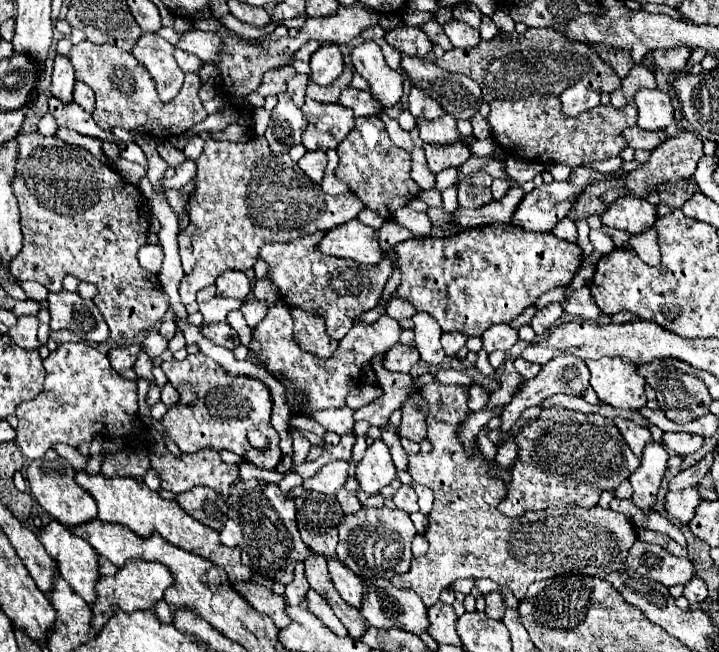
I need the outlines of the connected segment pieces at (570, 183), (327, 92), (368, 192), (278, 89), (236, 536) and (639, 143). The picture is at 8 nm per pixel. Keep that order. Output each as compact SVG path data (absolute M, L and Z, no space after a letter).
M576 166L570 174L568 180L564 182L552 182L552 184L542 184L536 186L530 194L524 196L524 200L518 204L518 210L512 216L512 224L524 228L524 230L534 230L534 232L552 232L552 228L560 222L560 218L566 218L566 214L570 212L570 208L574 206L576 198L580 196L580 192L584 192L584 188L588 188L590 182L594 180L610 180L610 178L622 178L624 174L600 174L594 172L590 168L584 166Z
M346 68L340 78L336 78L330 86L316 86L312 84L312 80L308 82L306 86L306 96L316 100L316 102L324 102L324 104L330 104L330 102L338 102L338 96L342 92L342 88L350 86L350 80L352 80L352 70Z
M380 116L356 118L356 128L338 146L340 164L336 176L350 184L352 192L364 202L366 208L380 212L386 220L392 218L394 210L408 206L418 198L420 186L410 178L410 156L404 148L398 148L384 128Z
M284 66L284 68L276 68L264 74L264 80L258 88L258 94L268 96L268 94L282 94L286 92L286 80L292 78L296 74L296 70L292 66Z
M238 480L236 484L232 484L228 498L228 522L220 532L220 542L224 546L242 548L244 566L284 586L292 582L294 566L310 556L310 548L302 542L296 528L294 500L284 496L276 484L260 488L258 480Z
M628 128L628 132L624 132L626 144L634 150L654 150L658 148L664 140L666 140L666 132L644 132L642 128Z

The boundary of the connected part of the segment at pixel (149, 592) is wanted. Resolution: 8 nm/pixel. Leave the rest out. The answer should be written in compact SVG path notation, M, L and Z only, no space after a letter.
M128 560L124 568L118 570L116 576L102 576L102 580L96 584L98 590L98 602L92 606L92 628L100 630L104 628L106 620L110 620L118 610L134 612L134 610L150 610L156 602L162 600L164 590L174 584L174 576L164 564L158 562L144 562L144 560Z

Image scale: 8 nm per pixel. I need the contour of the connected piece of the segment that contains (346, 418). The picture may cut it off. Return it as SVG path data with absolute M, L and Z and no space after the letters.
M348 406L340 408L340 410L330 408L330 410L324 410L324 412L316 412L316 418L314 418L314 420L316 420L320 426L324 426L328 432L336 432L336 434L344 436L344 434L348 434L348 432L352 430L352 426L354 426L352 414L354 414L354 410L350 410Z

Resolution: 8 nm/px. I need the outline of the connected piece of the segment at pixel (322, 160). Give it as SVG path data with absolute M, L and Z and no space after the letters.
M316 150L316 152L306 152L306 154L298 160L298 166L304 170L304 174L306 174L312 182L316 182L316 184L320 184L322 176L324 176L324 170L326 170L326 164L328 164L326 152L320 152L320 150Z

